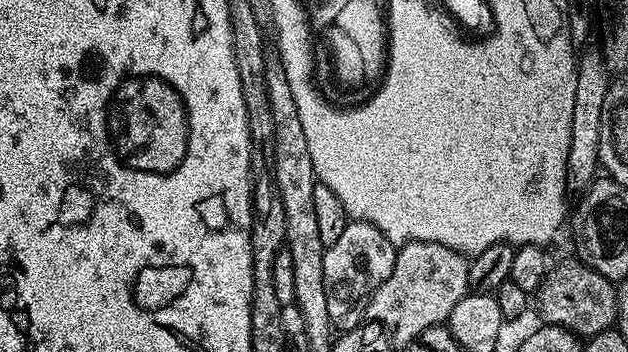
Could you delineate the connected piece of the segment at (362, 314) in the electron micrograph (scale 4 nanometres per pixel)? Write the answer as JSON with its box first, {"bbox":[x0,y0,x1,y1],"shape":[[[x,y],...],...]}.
{"bbox":[323,220,398,332],"shape":[[[351,220],[339,240],[325,248],[323,288],[327,292],[327,316],[338,331],[344,332],[366,321],[369,301],[374,292],[391,276],[398,247],[375,224]]]}

